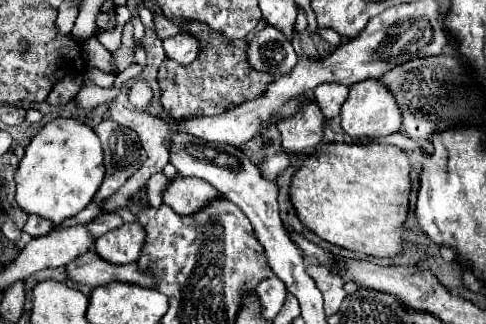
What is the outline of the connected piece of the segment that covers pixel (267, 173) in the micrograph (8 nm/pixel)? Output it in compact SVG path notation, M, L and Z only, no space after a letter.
M281 149L281 151L277 151L275 155L261 159L261 161L257 163L257 167L259 167L259 171L261 171L261 175L263 175L265 181L269 181L269 183L277 183L279 175L281 175L281 173L283 173L295 159L297 159L297 155L293 155L293 157L289 159L289 155Z

